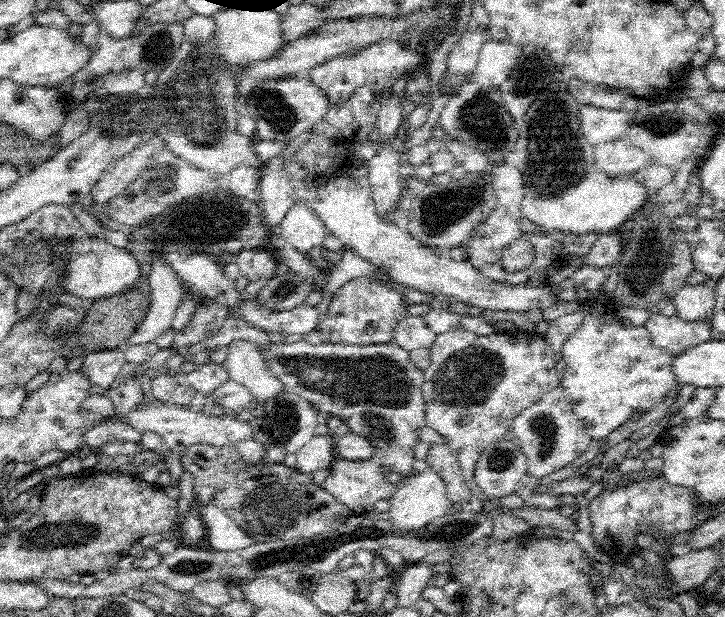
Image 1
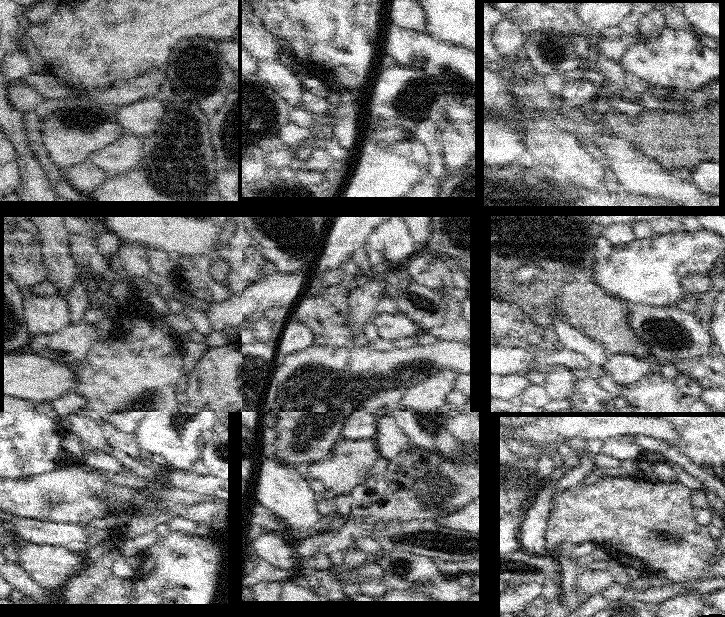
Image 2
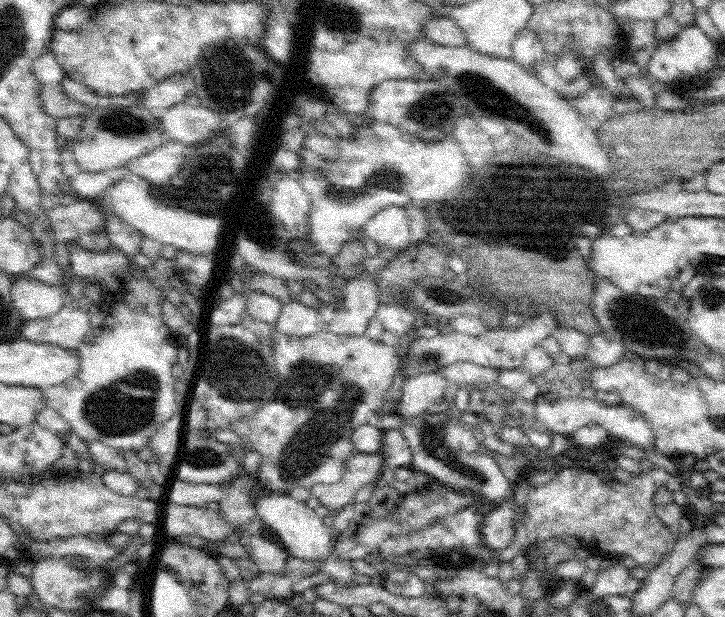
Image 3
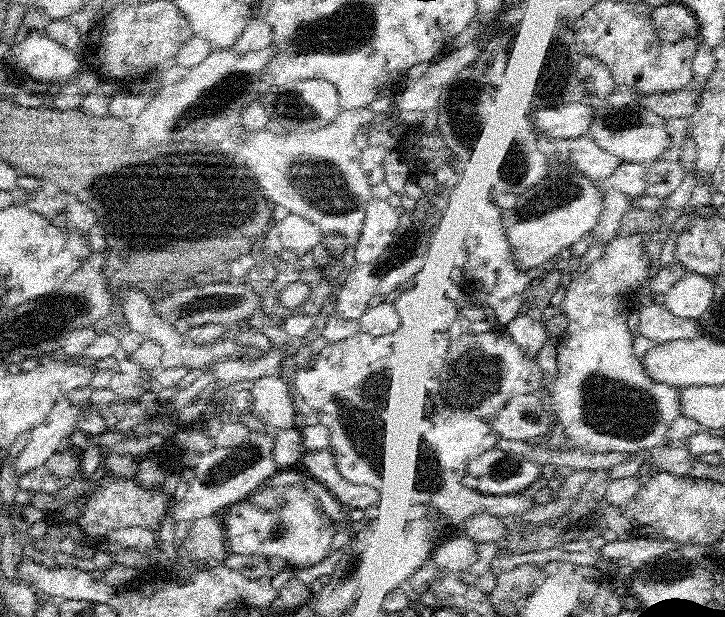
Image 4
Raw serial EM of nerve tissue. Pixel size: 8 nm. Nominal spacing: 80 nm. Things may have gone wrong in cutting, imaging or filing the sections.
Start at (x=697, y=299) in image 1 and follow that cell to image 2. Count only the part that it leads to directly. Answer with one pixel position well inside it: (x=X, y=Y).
(x=42, y=316)

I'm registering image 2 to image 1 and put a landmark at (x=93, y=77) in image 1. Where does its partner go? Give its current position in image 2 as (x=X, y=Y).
(x=618, y=77)

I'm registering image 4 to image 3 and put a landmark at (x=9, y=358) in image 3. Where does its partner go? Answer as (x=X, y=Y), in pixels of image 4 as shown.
(x=722, y=359)

